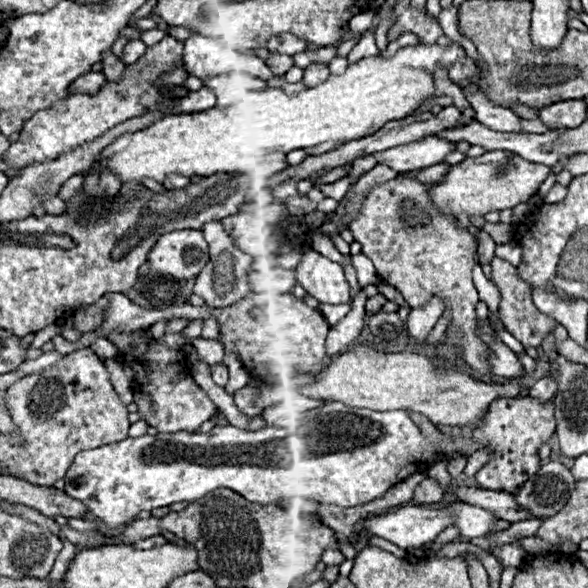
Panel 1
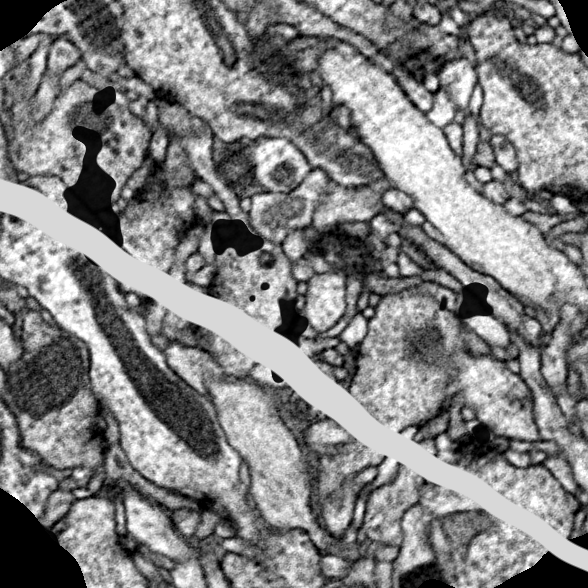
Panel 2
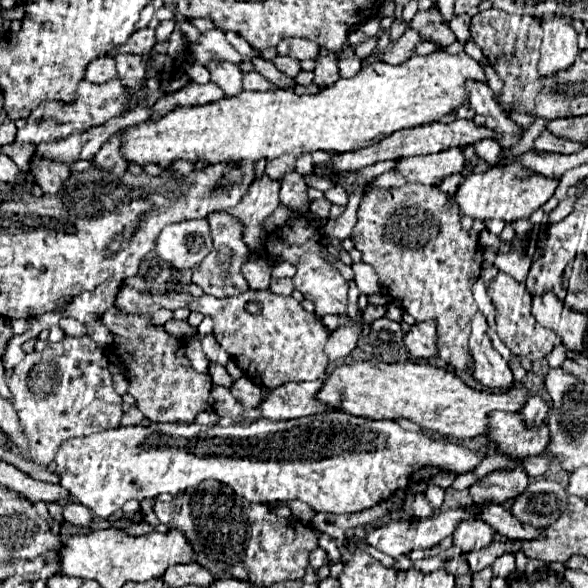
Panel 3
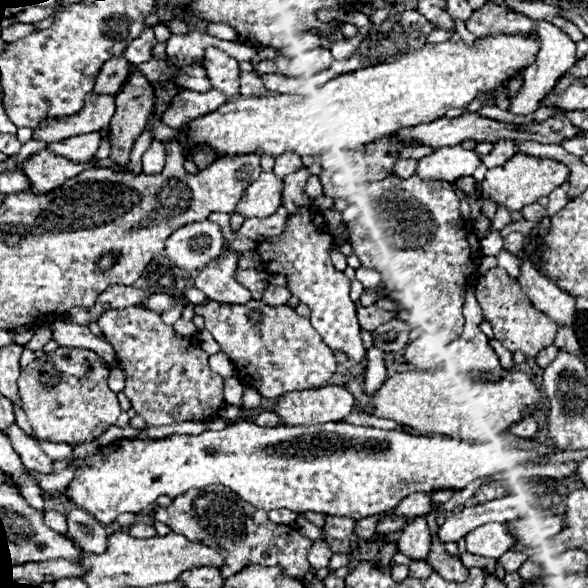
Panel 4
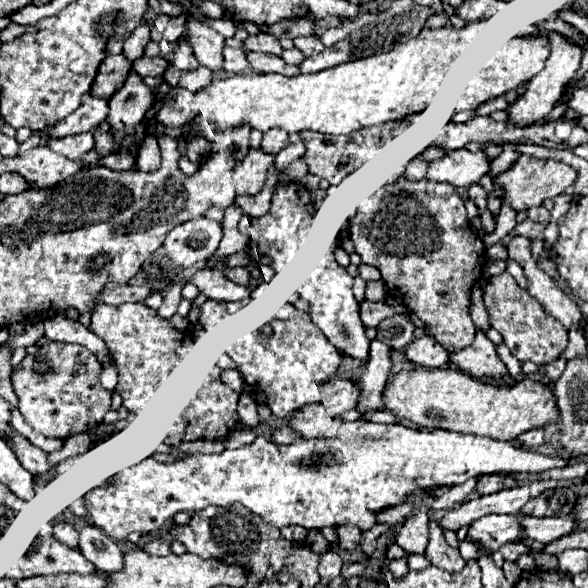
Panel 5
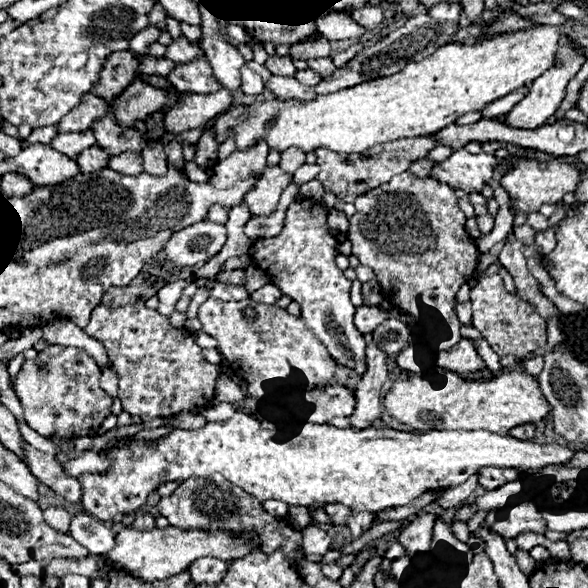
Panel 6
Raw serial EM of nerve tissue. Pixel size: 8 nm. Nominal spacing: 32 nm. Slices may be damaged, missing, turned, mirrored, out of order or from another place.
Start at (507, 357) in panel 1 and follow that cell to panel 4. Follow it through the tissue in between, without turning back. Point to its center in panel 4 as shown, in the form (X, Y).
(471, 352)

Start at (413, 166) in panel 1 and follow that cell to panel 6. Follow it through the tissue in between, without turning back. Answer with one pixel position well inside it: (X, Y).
(467, 172)

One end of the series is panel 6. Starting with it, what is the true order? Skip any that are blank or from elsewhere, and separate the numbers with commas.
6, 5, 4, 3, 2, 1

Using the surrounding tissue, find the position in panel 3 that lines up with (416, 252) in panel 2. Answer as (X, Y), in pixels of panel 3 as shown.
(332, 180)

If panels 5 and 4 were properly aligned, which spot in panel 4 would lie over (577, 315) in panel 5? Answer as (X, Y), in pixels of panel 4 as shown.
(566, 306)

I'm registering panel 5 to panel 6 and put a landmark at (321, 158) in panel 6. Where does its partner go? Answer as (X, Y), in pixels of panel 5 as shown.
(305, 138)

